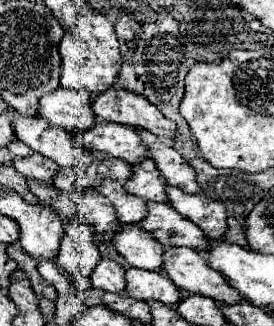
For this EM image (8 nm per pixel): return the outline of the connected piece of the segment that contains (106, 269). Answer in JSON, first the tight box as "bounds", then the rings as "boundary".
{"bounds":[92,259,124,293],"boundary":[[[102,259],[98,267],[92,271],[92,287],[104,289],[110,293],[124,293],[124,269],[114,259]]]}

